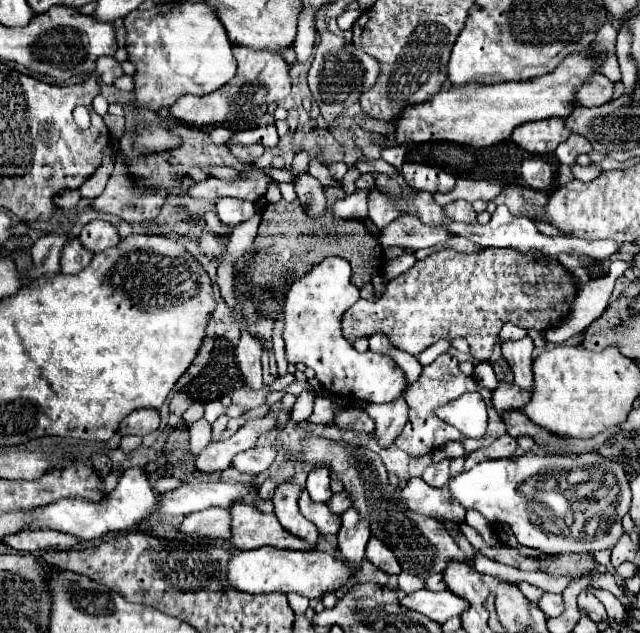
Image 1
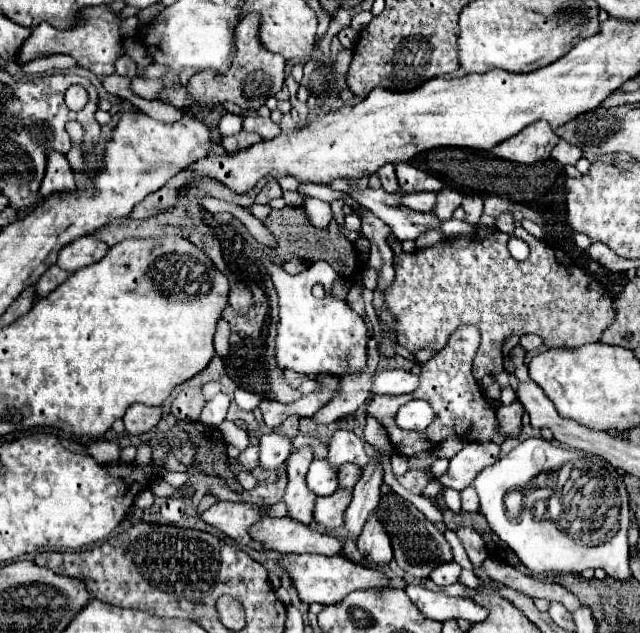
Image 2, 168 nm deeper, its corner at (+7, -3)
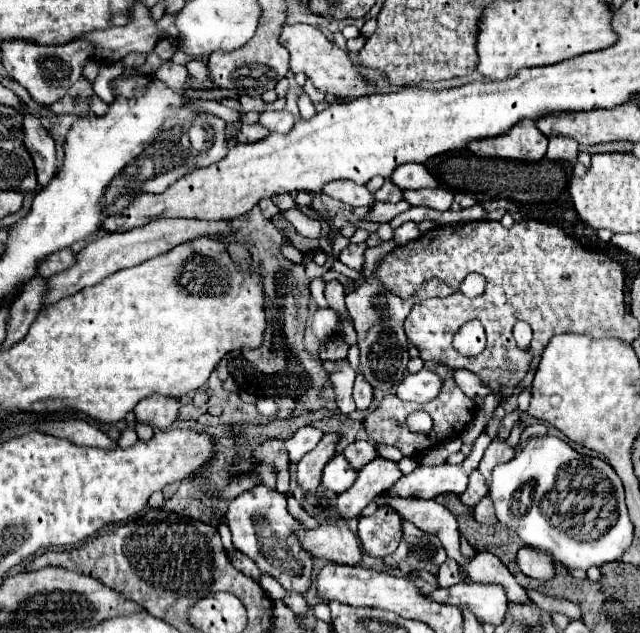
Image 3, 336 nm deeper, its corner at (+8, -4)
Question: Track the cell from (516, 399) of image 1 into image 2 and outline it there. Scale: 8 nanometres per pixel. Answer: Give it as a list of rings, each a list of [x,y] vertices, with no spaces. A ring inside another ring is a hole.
[[[513,402],[509,406],[499,406],[497,408],[497,422],[499,422],[499,432],[505,436],[505,438],[515,438],[521,434],[521,414],[523,414],[523,408],[519,402]]]

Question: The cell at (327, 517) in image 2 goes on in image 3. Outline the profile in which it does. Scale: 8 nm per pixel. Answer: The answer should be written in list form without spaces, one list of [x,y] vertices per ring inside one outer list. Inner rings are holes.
[[[376,457],[358,471],[358,479],[350,489],[336,497],[336,511],[342,519],[360,517],[362,509],[380,493],[388,491],[402,477],[394,461]]]

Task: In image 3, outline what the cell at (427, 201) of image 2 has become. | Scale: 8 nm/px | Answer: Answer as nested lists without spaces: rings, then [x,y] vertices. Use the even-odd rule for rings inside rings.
[[[400,201],[400,203],[396,203],[396,205],[392,205],[392,203],[376,203],[372,209],[370,209],[370,213],[368,213],[368,217],[366,219],[370,219],[370,221],[376,221],[376,223],[388,223],[390,219],[394,219],[394,217],[398,217],[400,213],[404,213],[404,211],[408,211],[410,209],[410,205],[408,205],[408,201]]]

